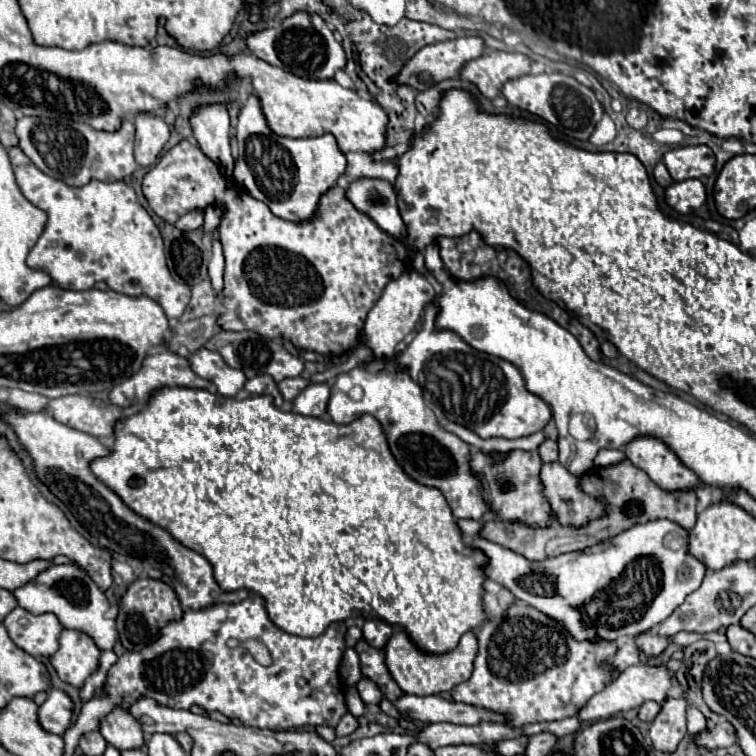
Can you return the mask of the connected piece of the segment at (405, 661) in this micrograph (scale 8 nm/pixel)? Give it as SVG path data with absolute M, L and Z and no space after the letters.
M396 632L388 644L386 644L386 668L392 674L392 678L396 680L396 684L402 688L404 694L414 694L414 696L432 696L432 694L442 694L442 692L450 692L454 686L466 682L472 674L472 662L478 650L476 644L476 636L474 632L466 632L460 638L458 648L454 648L452 652L434 656L434 654L424 654L420 652L410 638L404 632Z

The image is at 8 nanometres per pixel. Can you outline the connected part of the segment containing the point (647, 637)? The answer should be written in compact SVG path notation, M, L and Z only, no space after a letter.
M646 632L646 634L638 636L638 638L634 638L634 642L638 644L638 648L640 648L648 658L658 658L658 656L666 650L666 646L670 644L668 638L662 638L662 636L654 634L654 632Z

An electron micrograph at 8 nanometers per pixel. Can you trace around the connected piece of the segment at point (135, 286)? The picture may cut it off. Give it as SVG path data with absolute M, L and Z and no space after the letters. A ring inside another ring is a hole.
M18 146L10 148L8 154L10 154L10 162L12 162L16 182L22 190L22 194L34 206L38 206L40 210L44 210L48 214L46 228L44 228L42 236L38 238L36 246L28 254L28 260L26 260L28 266L46 270L52 276L54 284L60 288L66 288L66 290L88 290L96 282L102 280L108 284L108 288L112 288L118 294L130 294L130 296L146 294L148 298L154 298L164 308L168 318L180 318L180 314L184 312L184 308L190 302L190 286L182 280L172 278L172 274L166 266L162 234L160 234L158 226L154 224L152 216L138 202L136 192L126 182L92 180L90 184L86 184L82 188L70 188L64 182L54 180L54 178L46 176L44 172L40 172ZM78 252L82 252L84 258L78 258Z

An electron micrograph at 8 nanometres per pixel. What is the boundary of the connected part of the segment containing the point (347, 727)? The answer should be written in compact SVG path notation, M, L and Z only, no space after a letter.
M348 712L348 714L342 716L340 724L336 726L336 734L338 734L338 736L350 736L356 728L358 728L358 720Z

